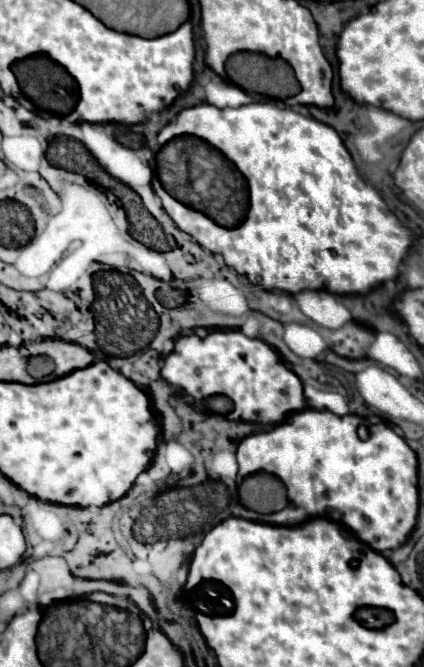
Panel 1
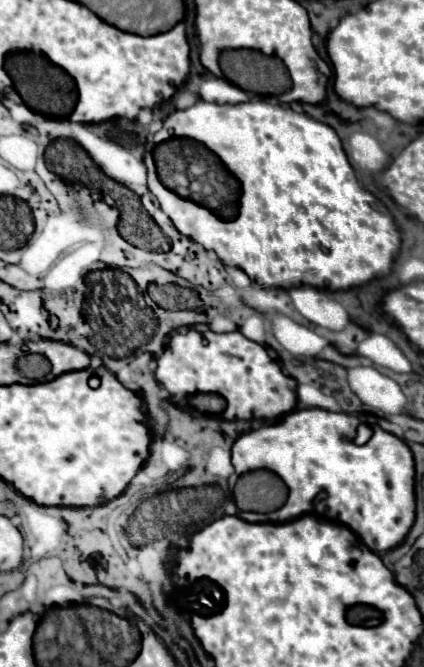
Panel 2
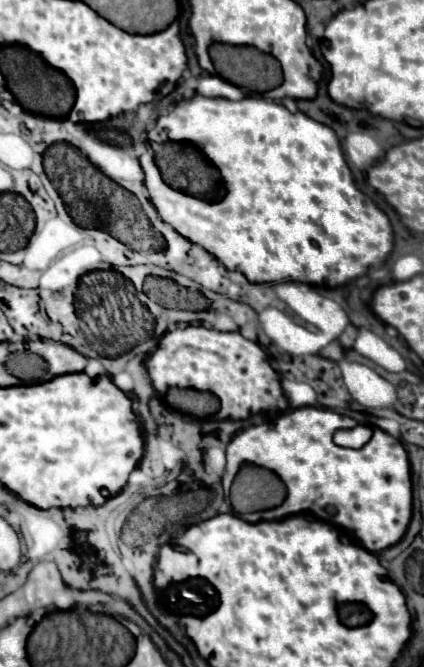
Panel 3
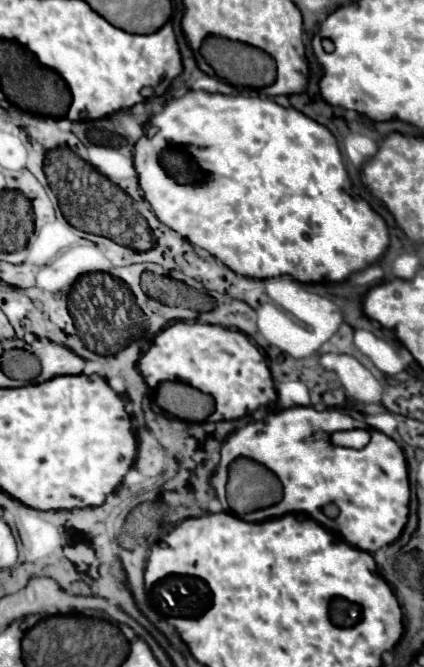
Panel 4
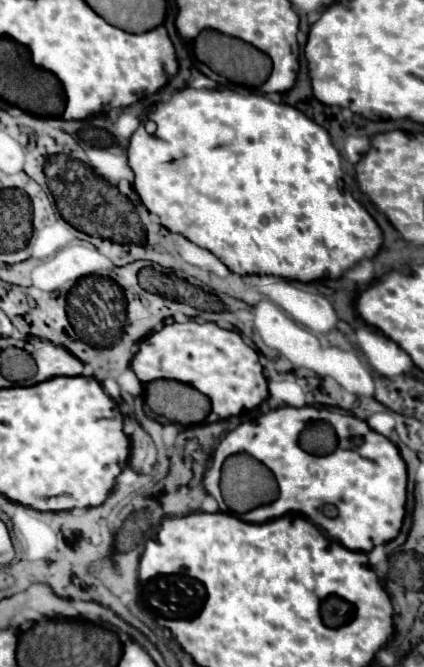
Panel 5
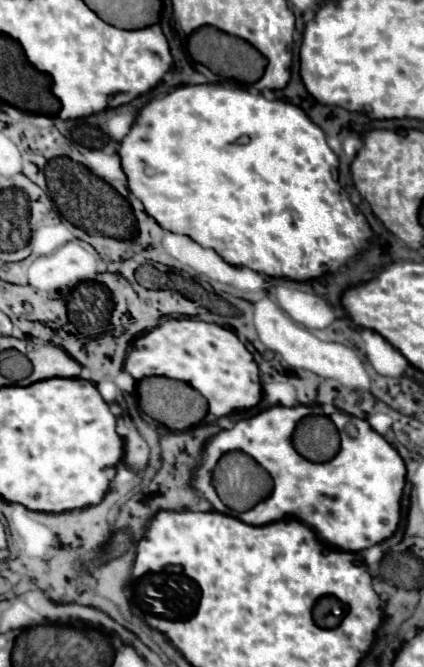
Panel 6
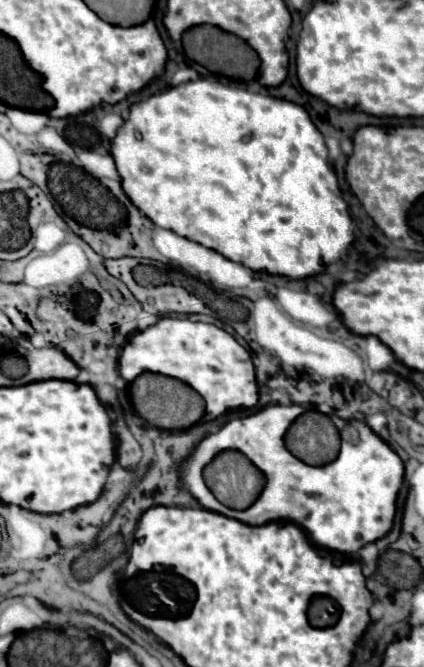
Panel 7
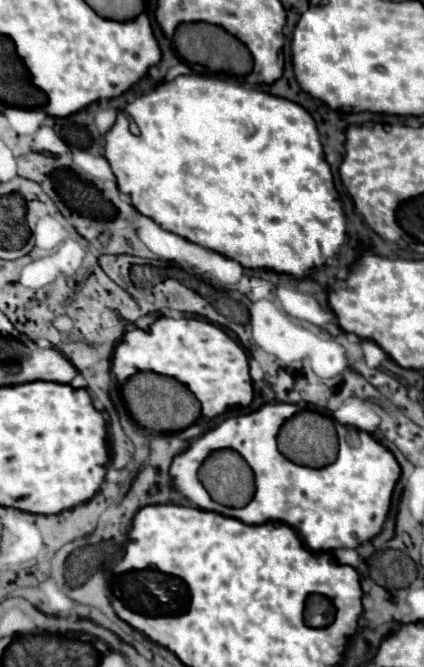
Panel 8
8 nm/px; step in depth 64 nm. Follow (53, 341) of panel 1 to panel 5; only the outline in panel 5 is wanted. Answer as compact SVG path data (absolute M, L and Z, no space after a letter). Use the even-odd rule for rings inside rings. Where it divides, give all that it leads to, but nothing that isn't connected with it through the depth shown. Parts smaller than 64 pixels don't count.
M40 342L34 348L34 358L38 362L38 382L50 380L54 376L80 376L84 364L68 352L64 346L52 342Z

